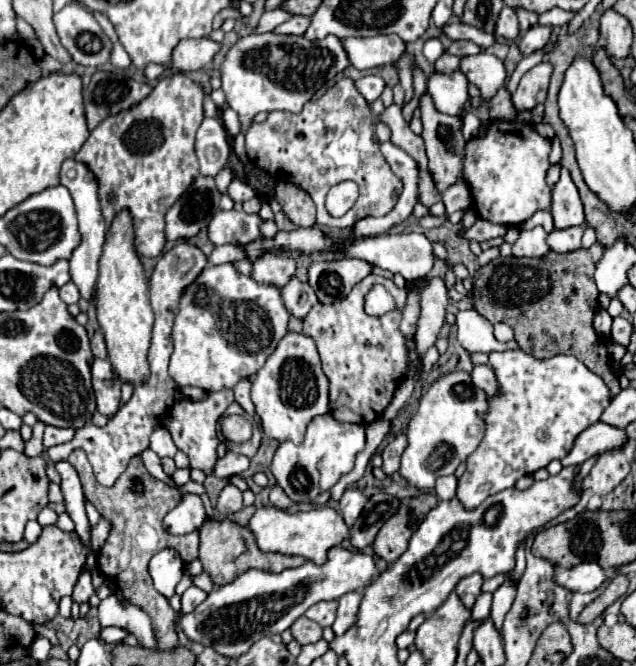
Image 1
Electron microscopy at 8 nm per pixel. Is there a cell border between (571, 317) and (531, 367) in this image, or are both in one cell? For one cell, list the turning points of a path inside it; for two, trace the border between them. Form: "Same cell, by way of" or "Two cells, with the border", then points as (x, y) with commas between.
Two cells, with the border (518, 348), (532, 354), (536, 359), (549, 359), (554, 357), (554, 355), (561, 354), (574, 355), (590, 371), (596, 374)

